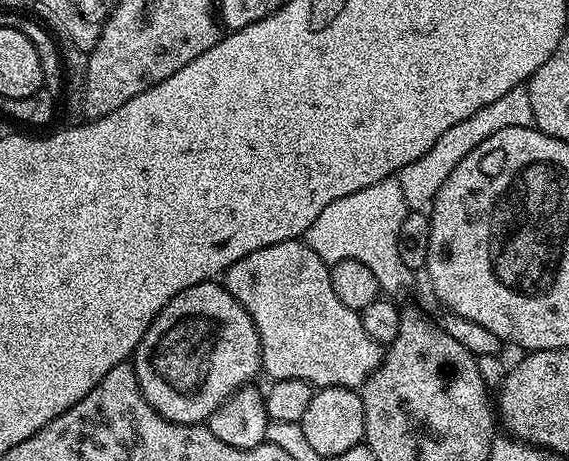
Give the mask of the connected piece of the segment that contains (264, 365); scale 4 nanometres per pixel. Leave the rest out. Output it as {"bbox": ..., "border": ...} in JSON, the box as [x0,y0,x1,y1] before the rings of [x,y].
{"bbox":[223,240,383,390],"border":[[[301,240],[280,242],[279,244],[271,244],[267,248],[259,248],[247,256],[243,256],[243,260],[235,260],[235,264],[231,264],[225,269],[223,275],[225,290],[231,292],[231,296],[235,296],[235,300],[239,300],[239,304],[243,304],[247,316],[251,316],[251,320],[259,332],[261,369],[266,375],[268,373],[270,374],[270,379],[303,380],[314,388],[338,386],[339,388],[347,388],[348,390],[357,390],[376,372],[377,366],[381,363],[383,357],[383,347],[381,343],[371,340],[371,336],[367,336],[367,332],[363,329],[363,324],[361,323],[360,313],[351,308],[347,308],[347,304],[343,304],[343,300],[339,300],[339,296],[335,296],[335,288],[331,288],[330,269],[330,263],[324,262],[319,256],[315,256],[315,252],[311,252],[311,248],[306,246],[304,241]]]}

